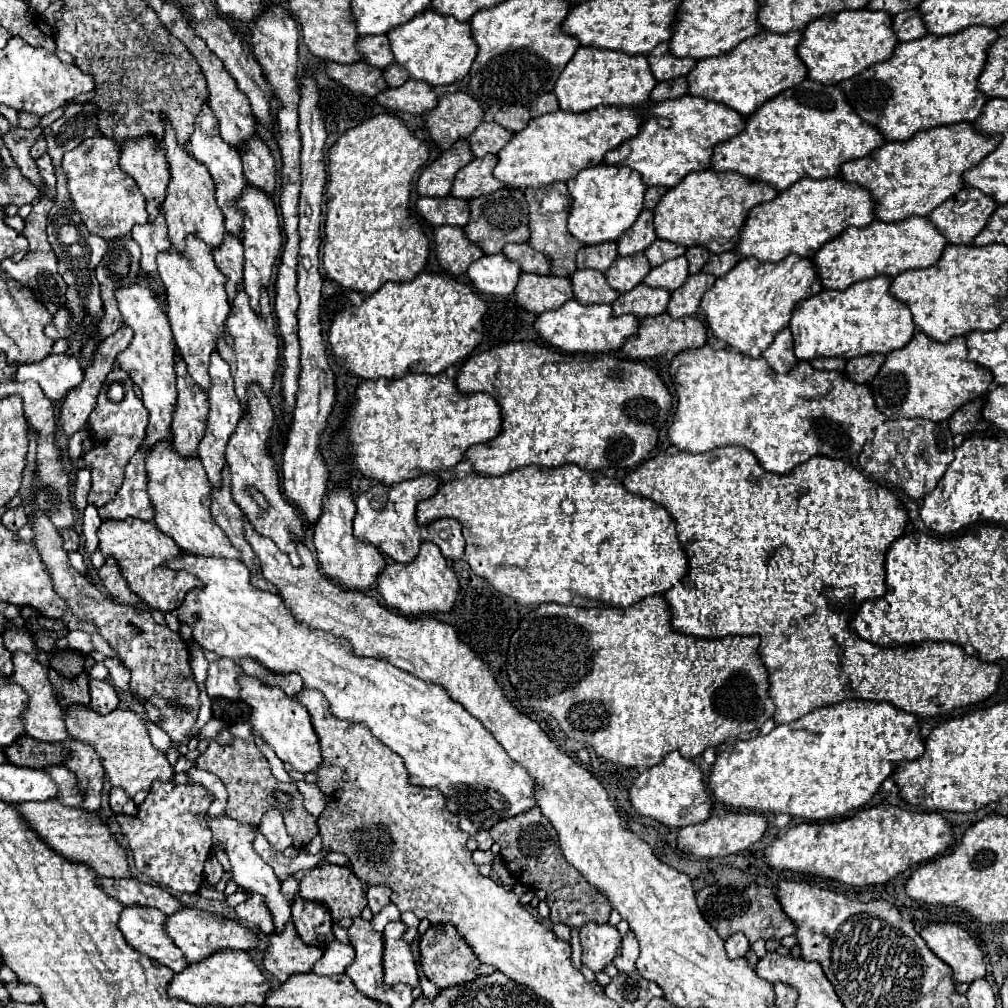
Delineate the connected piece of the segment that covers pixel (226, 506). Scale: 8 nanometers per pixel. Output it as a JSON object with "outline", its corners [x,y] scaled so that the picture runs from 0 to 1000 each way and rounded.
{"outline":[[[222,465],[220,485],[210,485],[210,503],[208,503],[210,505],[210,513],[222,525],[222,529],[226,531],[226,535],[230,537],[230,541],[240,549],[240,557],[248,564],[248,578],[252,582],[260,584],[260,586],[276,588],[276,584],[268,576],[262,576],[260,566],[258,566],[258,557],[256,557],[256,553],[252,551],[248,539],[242,533],[240,507],[238,507],[238,503],[230,495],[228,475],[224,471],[226,471],[226,465]]]}

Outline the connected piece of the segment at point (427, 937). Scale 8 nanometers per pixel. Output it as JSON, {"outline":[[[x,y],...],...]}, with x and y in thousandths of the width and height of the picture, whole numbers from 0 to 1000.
{"outline":[[[448,916],[429,918],[417,932],[417,945],[419,945],[421,965],[425,967],[427,973],[431,973],[435,977],[435,981],[462,975],[462,973],[468,973],[470,969],[486,967],[492,963],[488,957],[480,957],[478,953],[474,953],[474,949],[466,941],[466,938],[462,938],[460,930],[452,924],[452,920]]]}

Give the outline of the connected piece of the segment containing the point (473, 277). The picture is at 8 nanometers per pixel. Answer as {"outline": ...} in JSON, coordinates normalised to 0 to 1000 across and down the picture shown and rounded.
{"outline":[[[480,253],[470,259],[464,267],[464,275],[476,291],[484,293],[506,293],[510,291],[518,265],[516,261],[494,253]]]}

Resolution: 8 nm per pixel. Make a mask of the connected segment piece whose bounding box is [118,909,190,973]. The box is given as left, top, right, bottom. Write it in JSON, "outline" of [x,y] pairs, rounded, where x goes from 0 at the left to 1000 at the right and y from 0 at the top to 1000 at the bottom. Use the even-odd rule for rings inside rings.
{"outline":[[[123,902],[117,918],[125,934],[137,945],[169,959],[175,965],[188,957],[165,926],[163,906],[157,906],[155,902]]]}

